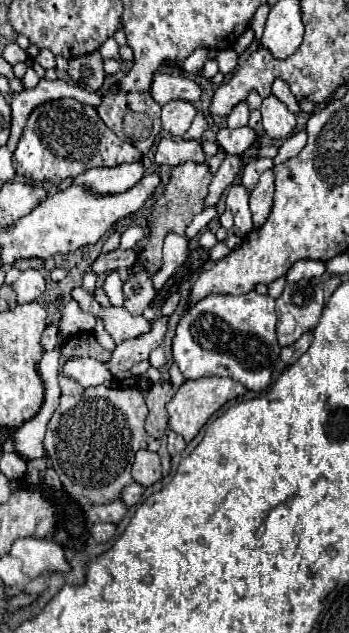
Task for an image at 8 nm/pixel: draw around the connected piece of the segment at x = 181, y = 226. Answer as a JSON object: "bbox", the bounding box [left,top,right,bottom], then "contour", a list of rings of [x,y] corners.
{"bbox":[130,162,212,274],"contour":[[[186,162],[186,164],[180,164],[180,166],[172,168],[172,176],[170,176],[162,196],[152,206],[152,214],[150,214],[150,220],[148,220],[148,238],[146,238],[144,246],[140,248],[140,252],[138,252],[138,260],[130,268],[130,274],[142,272],[142,270],[146,270],[148,274],[156,274],[162,268],[162,244],[164,244],[164,238],[170,232],[186,232],[192,218],[204,208],[204,200],[208,196],[210,180],[212,180],[212,174],[210,174],[206,164]]]}

